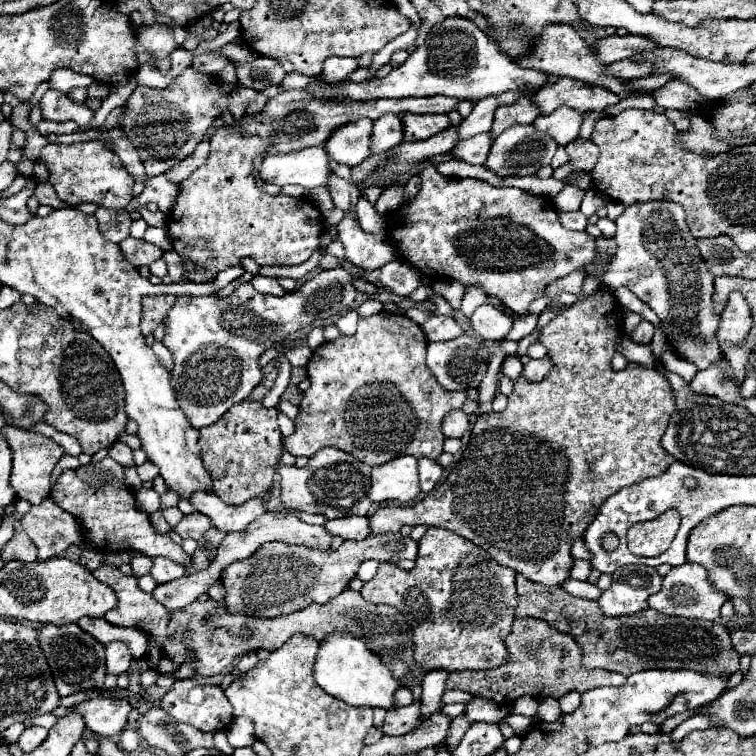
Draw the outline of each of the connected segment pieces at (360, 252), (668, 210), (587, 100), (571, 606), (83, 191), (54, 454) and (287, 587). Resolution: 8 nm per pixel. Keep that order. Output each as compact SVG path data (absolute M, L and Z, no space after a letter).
M347 213L337 225L339 240L345 246L347 260L363 270L377 270L397 258L397 248L389 236L363 232L353 213Z
M647 202L627 206L625 212L617 218L617 250L609 270L601 276L602 285L614 292L621 286L627 286L633 294L637 294L649 308L659 316L659 330L667 338L667 346L671 352L681 356L683 360L695 364L699 370L721 358L721 348L715 340L721 316L713 310L713 276L705 260L697 250L697 240L691 236L689 226L685 222L685 210L673 202Z
M561 78L551 86L545 86L537 92L537 106L541 106L543 114L555 112L559 106L569 106L575 110L605 110L611 104L617 104L621 98L615 98L611 90L593 86L589 82L573 80L573 78Z
M517 574L517 618L539 618L577 640L585 668L603 668L631 676L641 670L697 670L701 674L731 676L739 670L739 654L733 648L725 624L667 616L657 610L643 610L625 618L609 618L593 600L577 598L559 586L541 586Z
M99 140L77 142L71 146L47 144L41 150L41 160L45 160L49 166L49 182L53 184L57 196L69 206L93 202L103 208L125 208L133 198L133 178L129 178L117 154L107 150Z
M5 426L3 434L13 450L13 472L9 482L17 492L17 498L27 500L29 504L41 504L51 492L51 474L59 458L65 454L65 450L47 436L37 436L35 432L23 432L13 426Z
M371 534L365 540L345 540L337 550L267 542L253 556L227 566L221 574L221 582L227 588L227 606L231 614L275 618L303 610L313 602L329 602L329 598L337 596L345 586L349 586L359 570L359 564L365 560L399 562L403 558L417 558L417 542L403 538L401 534Z

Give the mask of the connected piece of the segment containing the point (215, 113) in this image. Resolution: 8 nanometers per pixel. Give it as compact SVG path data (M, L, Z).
M193 68L183 70L167 88L149 88L139 84L127 100L127 114L119 128L133 140L147 176L159 176L183 158L195 152L195 146L203 140L211 124L229 112L227 94L223 94L219 78L197 72Z

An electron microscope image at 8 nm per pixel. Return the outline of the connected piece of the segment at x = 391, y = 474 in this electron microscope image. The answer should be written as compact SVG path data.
M399 456L391 462L373 466L371 474L371 492L369 498L377 504L395 500L395 502L411 502L419 494L419 478L417 478L417 458Z

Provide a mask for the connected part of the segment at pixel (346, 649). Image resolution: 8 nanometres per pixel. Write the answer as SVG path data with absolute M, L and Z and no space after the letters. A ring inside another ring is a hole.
M329 634L329 640L321 642L313 676L327 694L351 706L371 706L383 710L395 708L395 692L399 682L393 678L393 672L365 646L365 642L349 634Z

